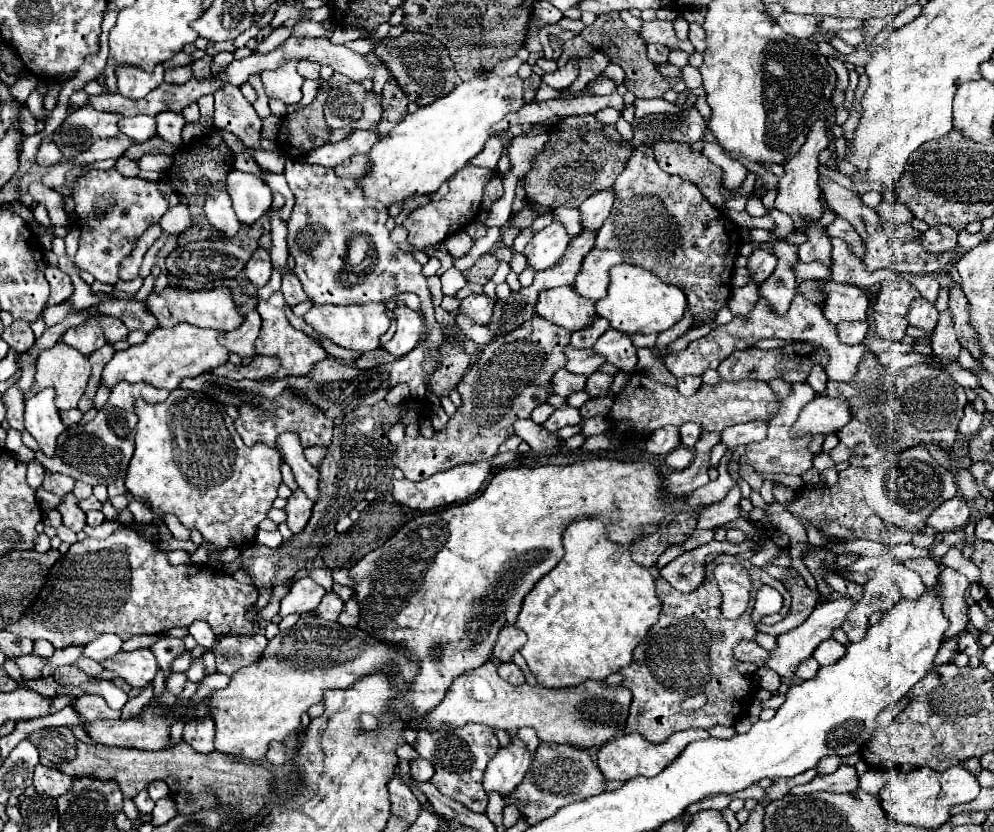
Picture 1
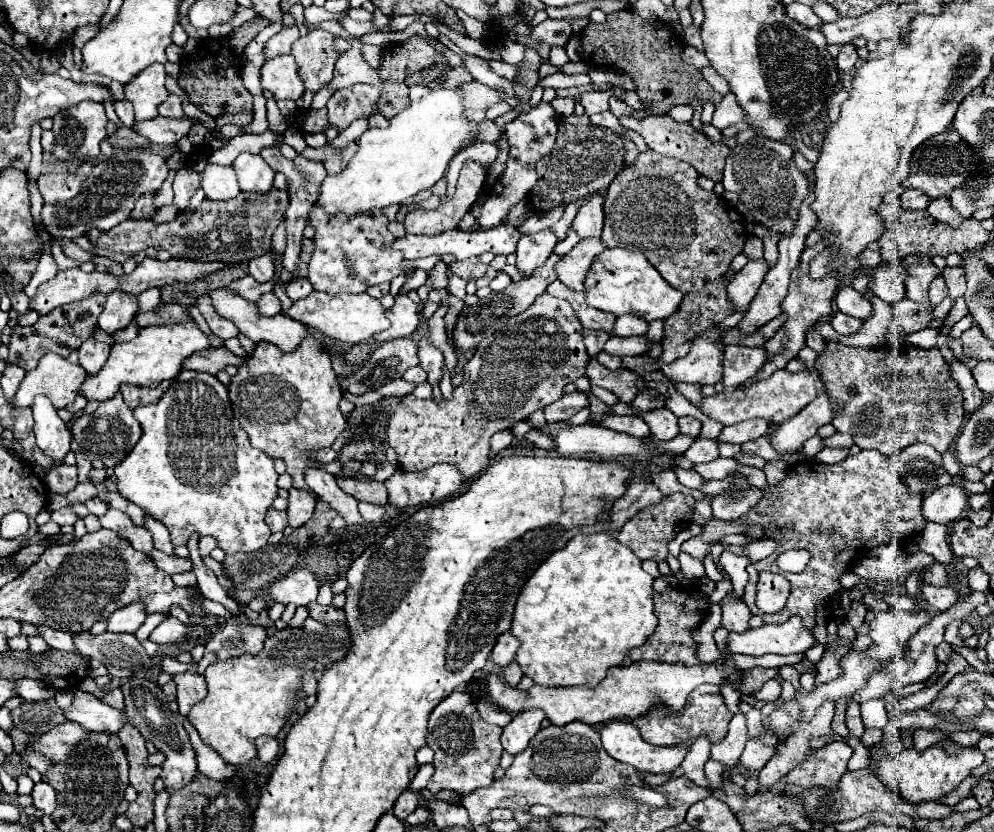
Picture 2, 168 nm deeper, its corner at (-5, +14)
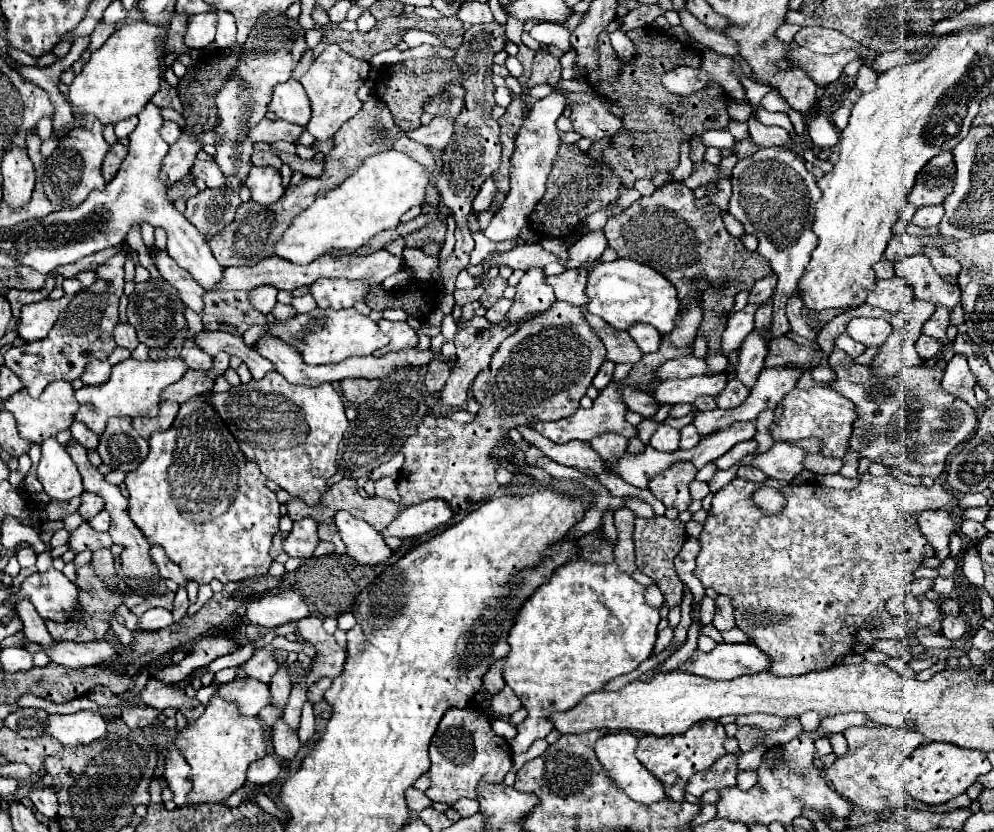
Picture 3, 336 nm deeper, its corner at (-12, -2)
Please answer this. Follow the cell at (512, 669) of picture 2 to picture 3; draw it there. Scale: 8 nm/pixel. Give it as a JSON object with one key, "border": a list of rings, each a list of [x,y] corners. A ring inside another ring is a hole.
{"border":[[[504,686],[496,696],[492,696],[492,710],[500,716],[510,716],[514,714],[522,704],[520,704],[520,698],[512,692],[512,688]]]}

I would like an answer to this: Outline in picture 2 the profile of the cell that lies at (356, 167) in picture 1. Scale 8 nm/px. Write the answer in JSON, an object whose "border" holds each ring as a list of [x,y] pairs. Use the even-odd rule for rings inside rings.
{"border":[[[353,142],[353,144],[349,144],[345,150],[341,150],[341,152],[333,152],[329,146],[323,146],[323,148],[305,148],[301,154],[303,156],[307,156],[307,158],[315,158],[315,160],[321,160],[323,164],[325,164],[325,168],[327,168],[327,172],[329,174],[341,174],[343,170],[345,170],[345,166],[347,166],[347,162],[353,158],[353,154],[357,152],[357,144]]]}

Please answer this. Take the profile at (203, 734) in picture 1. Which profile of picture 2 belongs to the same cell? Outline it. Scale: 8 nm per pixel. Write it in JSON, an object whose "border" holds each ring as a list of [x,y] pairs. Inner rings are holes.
{"border":[[[183,672],[183,674],[175,674],[173,680],[177,682],[177,704],[179,704],[179,712],[183,716],[187,716],[191,712],[191,706],[197,704],[197,702],[201,702],[207,696],[205,678],[201,674]]]}

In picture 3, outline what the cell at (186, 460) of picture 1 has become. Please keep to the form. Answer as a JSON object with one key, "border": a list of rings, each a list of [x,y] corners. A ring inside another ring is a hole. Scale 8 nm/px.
{"border":[[[196,396],[196,398],[190,398],[188,402],[180,404],[180,412],[178,412],[172,428],[166,430],[166,432],[152,434],[152,438],[150,438],[150,452],[148,452],[146,460],[136,470],[128,472],[124,482],[126,482],[128,492],[130,492],[130,496],[128,496],[128,516],[130,516],[130,520],[140,528],[140,532],[146,536],[146,540],[152,546],[162,546],[164,548],[168,558],[182,568],[182,572],[186,574],[188,580],[194,580],[198,584],[210,584],[216,578],[222,584],[226,584],[226,582],[248,580],[248,578],[262,576],[262,574],[268,572],[268,568],[272,564],[272,558],[268,556],[268,550],[270,550],[270,544],[272,544],[272,536],[278,532],[278,520],[280,520],[278,508],[280,508],[280,504],[276,500],[276,494],[264,486],[266,476],[258,470],[258,466],[254,462],[246,462],[244,460],[244,454],[240,452],[234,436],[230,434],[230,430],[224,426],[224,422],[216,414],[216,410],[206,402],[204,396]]]}

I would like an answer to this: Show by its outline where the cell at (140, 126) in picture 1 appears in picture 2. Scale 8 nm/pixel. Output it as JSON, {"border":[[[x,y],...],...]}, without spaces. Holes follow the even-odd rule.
{"border":[[[119,100],[115,102],[115,112],[119,116],[119,120],[125,124],[125,126],[131,126],[135,122],[135,114],[133,114],[133,104],[129,100]]]}

